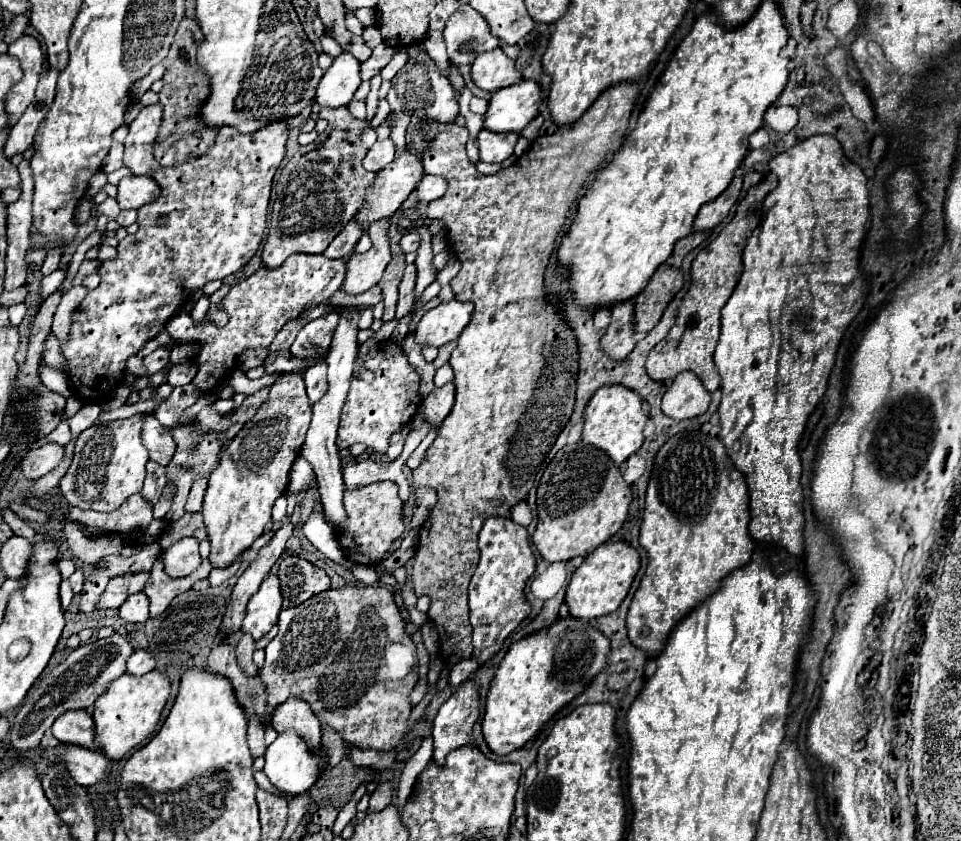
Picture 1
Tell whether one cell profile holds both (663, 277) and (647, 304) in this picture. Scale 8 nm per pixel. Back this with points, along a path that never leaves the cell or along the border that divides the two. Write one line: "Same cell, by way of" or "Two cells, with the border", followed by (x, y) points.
Same cell, by way of (656, 286)

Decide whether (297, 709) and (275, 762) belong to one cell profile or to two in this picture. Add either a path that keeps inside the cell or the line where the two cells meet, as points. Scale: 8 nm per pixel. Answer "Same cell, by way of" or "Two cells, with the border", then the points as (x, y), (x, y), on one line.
Two cells, with the border (279, 733), (293, 731), (293, 733), (299, 734), (304, 739), (304, 742), (306, 742), (307, 749), (312, 754), (319, 755), (321, 757)

